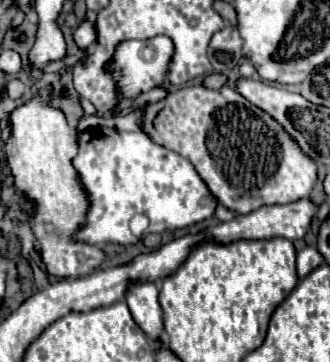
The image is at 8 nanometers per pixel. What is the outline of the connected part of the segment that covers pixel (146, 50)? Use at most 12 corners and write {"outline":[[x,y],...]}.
{"outline":[[169,37],[121,41],[106,65],[121,99],[167,81]]}

